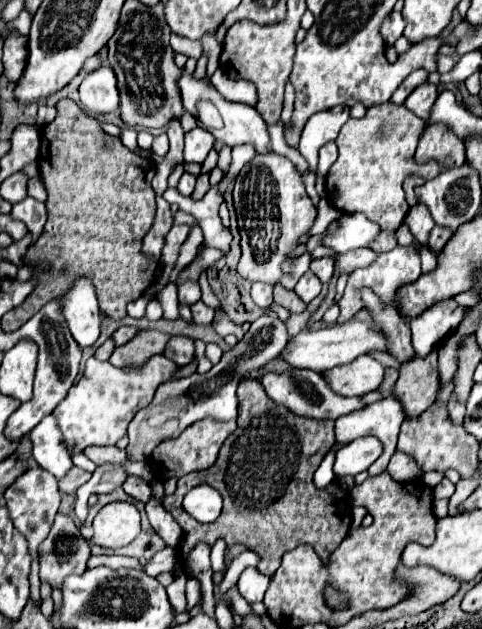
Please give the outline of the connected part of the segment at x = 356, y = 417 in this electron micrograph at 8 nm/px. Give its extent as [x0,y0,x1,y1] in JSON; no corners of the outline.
[335,396,405,476]

